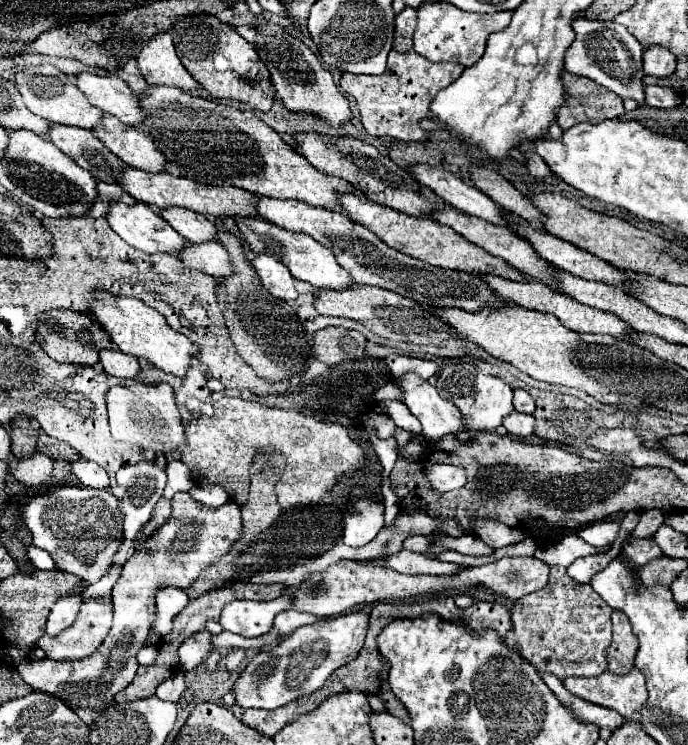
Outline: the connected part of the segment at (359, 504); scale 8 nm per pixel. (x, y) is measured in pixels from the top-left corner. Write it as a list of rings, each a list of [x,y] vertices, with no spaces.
[[[370,498],[352,502],[352,514],[344,518],[343,542],[352,548],[362,548],[372,542],[384,526],[384,506]]]

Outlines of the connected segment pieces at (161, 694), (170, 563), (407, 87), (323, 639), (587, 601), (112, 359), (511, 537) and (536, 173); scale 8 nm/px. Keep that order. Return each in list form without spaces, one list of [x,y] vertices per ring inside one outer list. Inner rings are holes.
[[[174,672],[172,678],[164,680],[158,690],[156,690],[156,696],[160,700],[166,700],[166,702],[178,702],[180,696],[184,692],[184,676],[180,672]]]
[[[178,492],[172,498],[172,514],[166,526],[146,540],[146,550],[136,550],[134,556],[126,560],[122,574],[114,584],[114,624],[102,646],[82,660],[24,660],[20,664],[20,676],[34,690],[42,690],[64,700],[88,726],[92,726],[96,716],[112,704],[114,694],[122,692],[134,680],[138,670],[136,654],[150,636],[158,590],[168,586],[178,590],[190,588],[200,572],[226,556],[240,536],[242,512],[238,504],[228,500],[218,508],[210,508],[190,498],[188,492]]]
[[[392,50],[388,54],[388,68],[380,76],[354,76],[354,74],[342,74],[340,88],[354,96],[360,118],[364,128],[370,136],[390,136],[406,142],[414,140],[426,140],[426,130],[420,128],[420,118],[430,116],[430,104],[438,90],[450,86],[460,74],[464,66],[458,66],[454,62],[434,64],[428,62],[424,56],[410,52],[396,52]]]
[[[364,612],[330,616],[292,630],[274,648],[254,654],[240,678],[242,694],[234,694],[236,704],[242,708],[276,710],[292,700],[298,700],[300,696],[320,690],[334,670],[358,656],[366,638],[366,630],[368,614]]]
[[[554,566],[548,584],[524,598],[512,608],[512,626],[522,656],[544,674],[550,672],[560,680],[568,676],[598,676],[606,670],[606,646],[612,640],[612,608],[592,590],[566,574],[566,568]]]
[[[100,350],[102,368],[116,378],[136,378],[140,374],[140,364],[134,356],[128,356],[120,350]]]
[[[478,520],[474,524],[474,532],[480,540],[484,540],[488,546],[492,548],[502,548],[502,546],[512,546],[518,544],[522,540],[526,540],[526,536],[516,530],[516,528],[506,528],[504,524],[498,524],[494,520]]]
[[[526,152],[526,158],[528,158],[528,172],[530,172],[534,178],[546,178],[546,176],[552,174],[552,170],[544,164],[544,160],[542,160],[538,154]]]

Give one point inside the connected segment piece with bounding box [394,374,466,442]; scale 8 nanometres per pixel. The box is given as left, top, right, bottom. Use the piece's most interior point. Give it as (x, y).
(438, 417)

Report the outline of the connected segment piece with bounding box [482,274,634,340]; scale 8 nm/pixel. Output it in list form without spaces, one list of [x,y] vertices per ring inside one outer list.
[[[482,276],[488,286],[498,294],[502,296],[506,302],[514,302],[522,308],[528,308],[528,310],[538,310],[538,312],[544,312],[544,314],[554,314],[564,326],[568,326],[570,330],[574,332],[590,332],[590,334],[610,334],[614,338],[620,338],[620,340],[630,340],[630,334],[634,332],[634,328],[628,328],[620,318],[616,318],[614,314],[610,312],[602,312],[602,310],[596,310],[596,308],[590,308],[586,304],[580,304],[578,300],[570,298],[568,294],[560,294],[552,288],[548,288],[546,284],[540,284],[536,280],[532,282],[512,282],[512,280],[506,280],[506,278],[500,278],[500,276]]]

